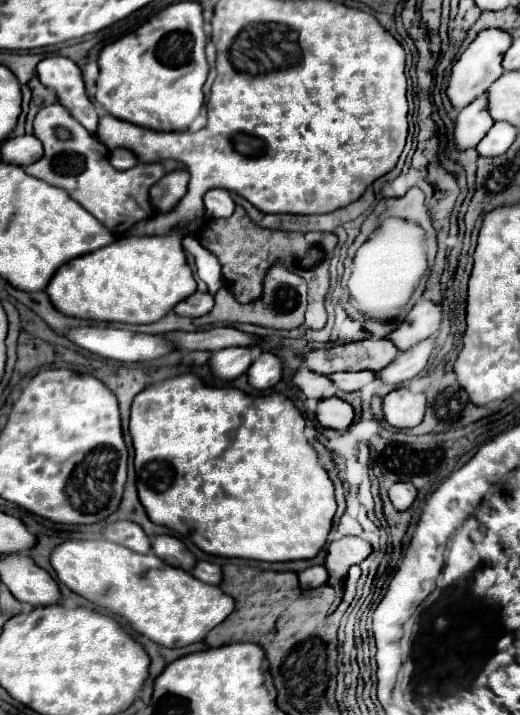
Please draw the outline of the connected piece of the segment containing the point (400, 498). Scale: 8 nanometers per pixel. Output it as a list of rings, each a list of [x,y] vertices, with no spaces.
[[[395,483],[389,489],[389,499],[391,499],[393,507],[399,511],[405,511],[413,503],[415,497],[417,497],[417,489],[411,483]]]

